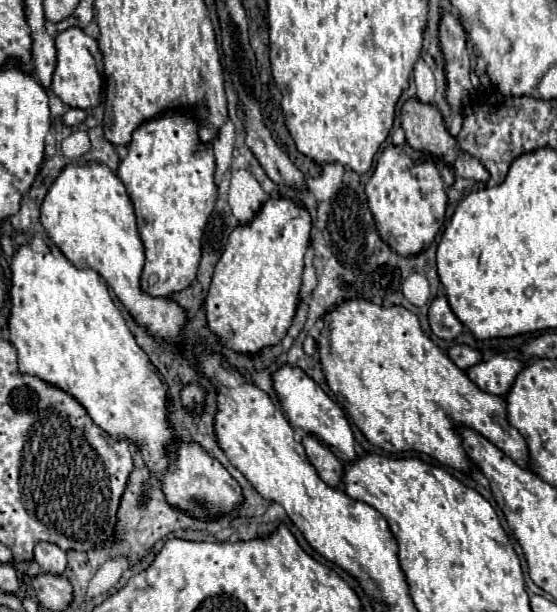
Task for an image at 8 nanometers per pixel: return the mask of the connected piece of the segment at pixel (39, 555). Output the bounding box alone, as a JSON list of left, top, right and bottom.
[34,542,66,574]

